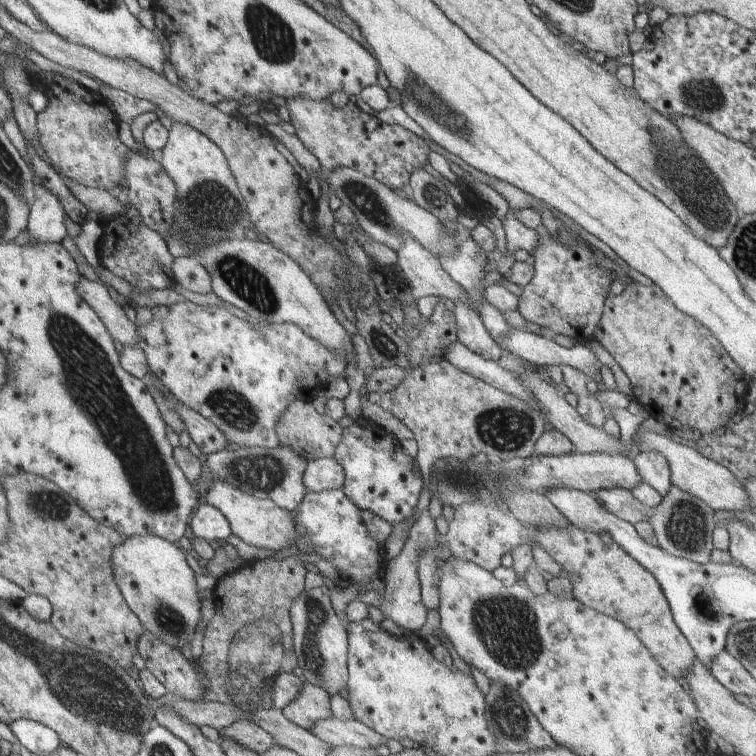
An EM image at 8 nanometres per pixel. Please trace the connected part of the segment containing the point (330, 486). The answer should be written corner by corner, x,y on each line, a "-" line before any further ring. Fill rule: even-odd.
317,458
309,461
304,484
310,494
320,494
327,490
342,489
346,473
339,461
332,458

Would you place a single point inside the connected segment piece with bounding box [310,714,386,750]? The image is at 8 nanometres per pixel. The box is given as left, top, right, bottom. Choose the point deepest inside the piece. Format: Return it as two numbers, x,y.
335,732

